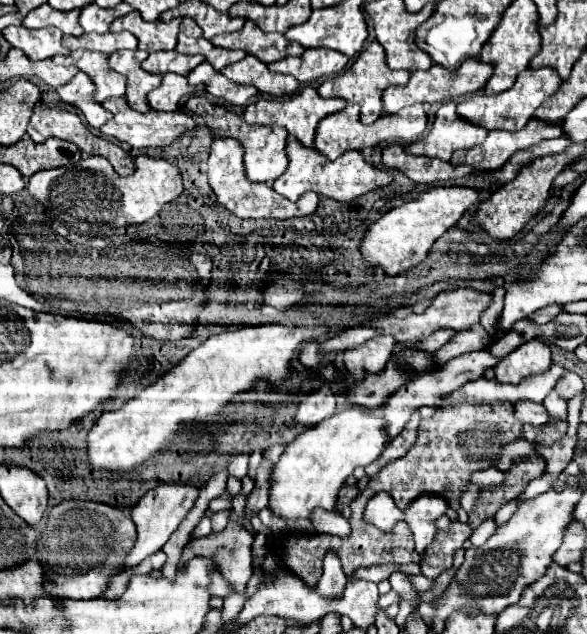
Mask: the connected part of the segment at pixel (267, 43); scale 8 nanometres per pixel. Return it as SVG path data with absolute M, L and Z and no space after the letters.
M246 21L246 25L236 33L216 35L210 41L212 41L212 45L222 47L222 49L246 51L246 53L262 59L262 63L274 63L278 59L298 57L304 51L302 45L288 43L286 37L280 33L262 33L252 21Z

